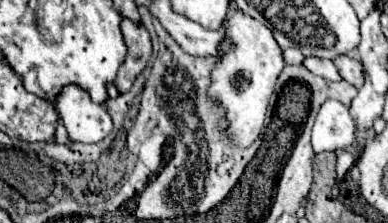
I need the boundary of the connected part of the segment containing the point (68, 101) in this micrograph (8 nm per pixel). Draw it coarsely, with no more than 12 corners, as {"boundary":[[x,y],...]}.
{"boundary":[[76,83],[54,101],[70,141],[98,143],[112,131],[104,105]]}

